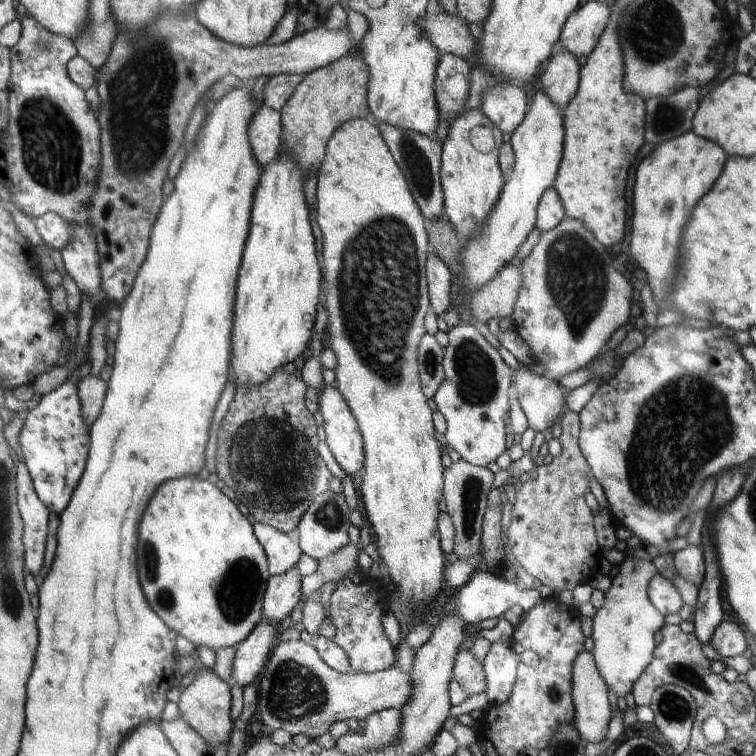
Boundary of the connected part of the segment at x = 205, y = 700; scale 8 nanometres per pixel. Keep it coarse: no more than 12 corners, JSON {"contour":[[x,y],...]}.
{"contour":[[202,667],[181,690],[181,717],[210,744],[227,743],[230,686]]}

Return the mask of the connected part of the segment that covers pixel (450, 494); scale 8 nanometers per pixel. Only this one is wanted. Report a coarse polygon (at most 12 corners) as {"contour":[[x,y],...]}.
{"contour":[[462,459],[444,474],[455,559],[481,552],[494,475]]}

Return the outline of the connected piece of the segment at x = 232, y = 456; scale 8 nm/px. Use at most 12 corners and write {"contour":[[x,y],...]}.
{"contour":[[306,384],[237,386],[216,478],[288,533],[332,474]]}

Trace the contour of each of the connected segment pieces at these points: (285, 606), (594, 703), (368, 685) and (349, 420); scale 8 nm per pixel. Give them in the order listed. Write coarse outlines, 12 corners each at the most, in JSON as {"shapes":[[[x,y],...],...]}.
{"shapes":[[[296,566],[272,575],[263,616],[281,622],[302,599],[303,576]],[[579,652],[572,669],[573,725],[600,744],[612,718],[595,656]],[[280,641],[261,675],[261,722],[314,741],[334,722],[400,710],[397,668],[339,672]],[[334,384],[319,392],[325,441],[348,476],[362,471],[363,434]]]}

